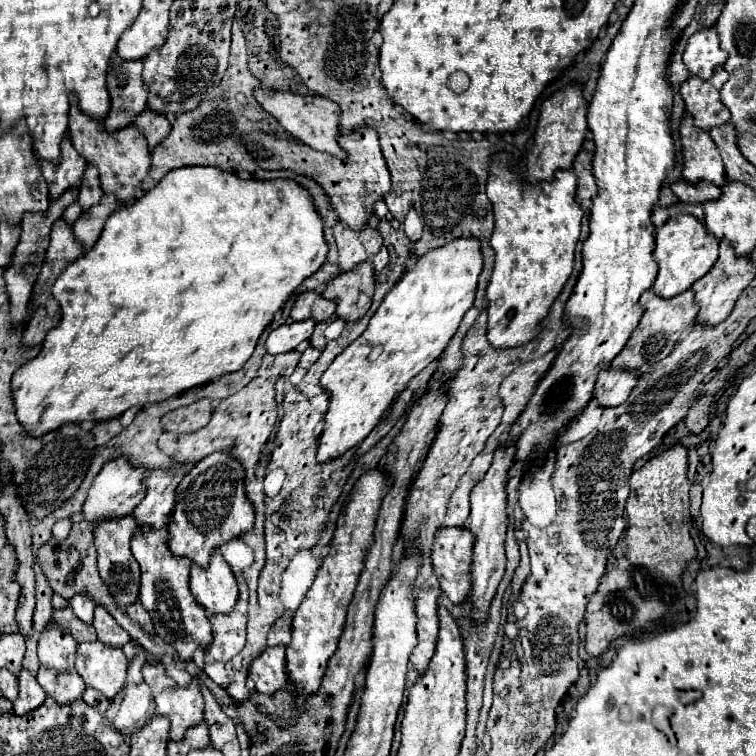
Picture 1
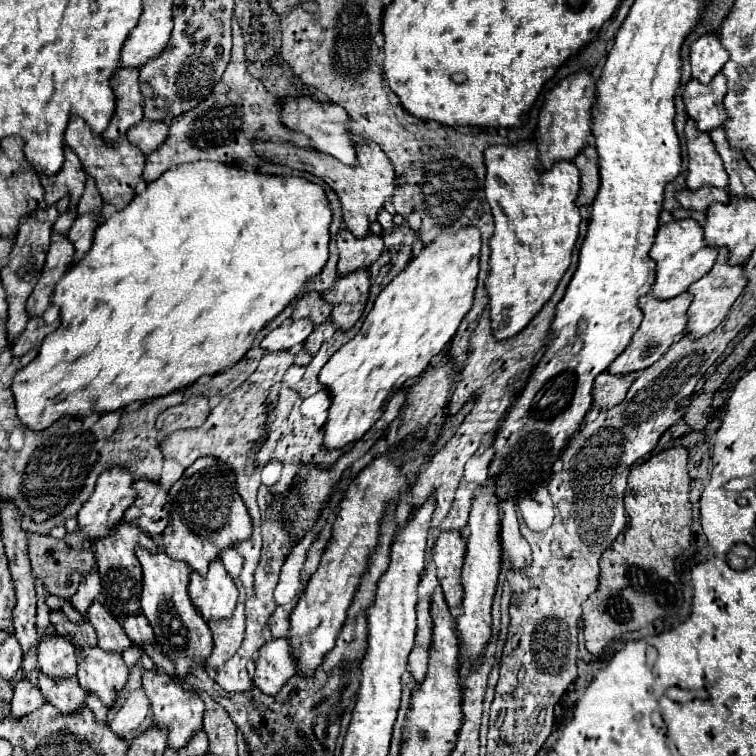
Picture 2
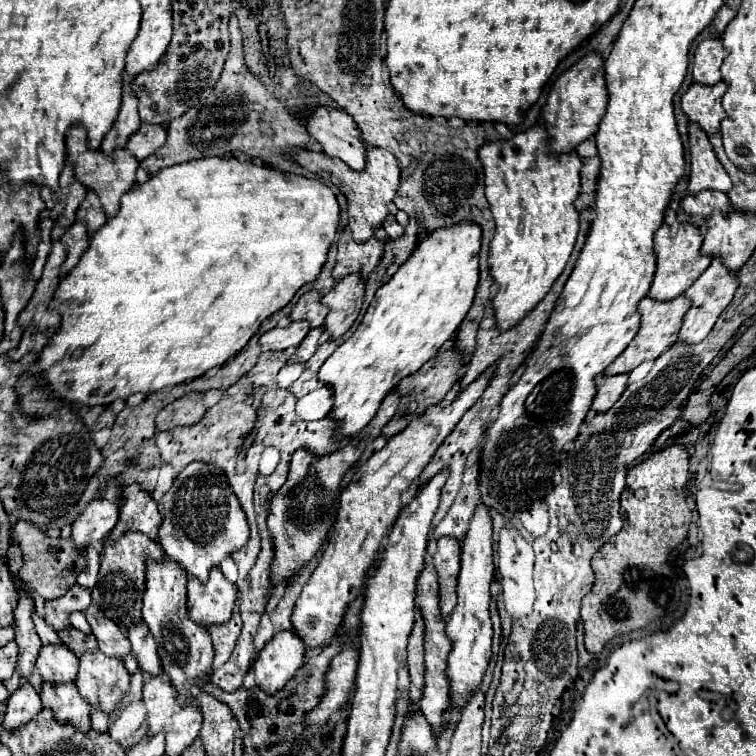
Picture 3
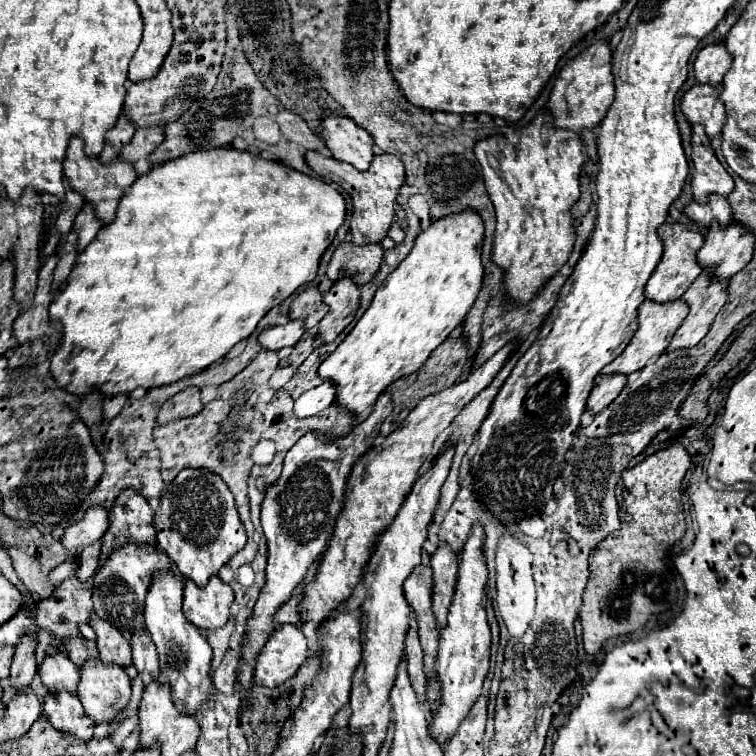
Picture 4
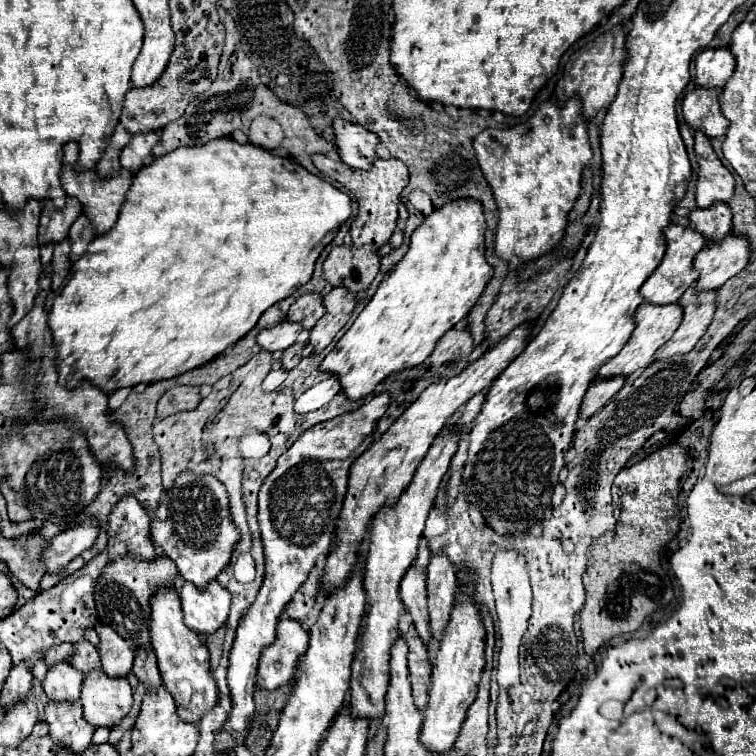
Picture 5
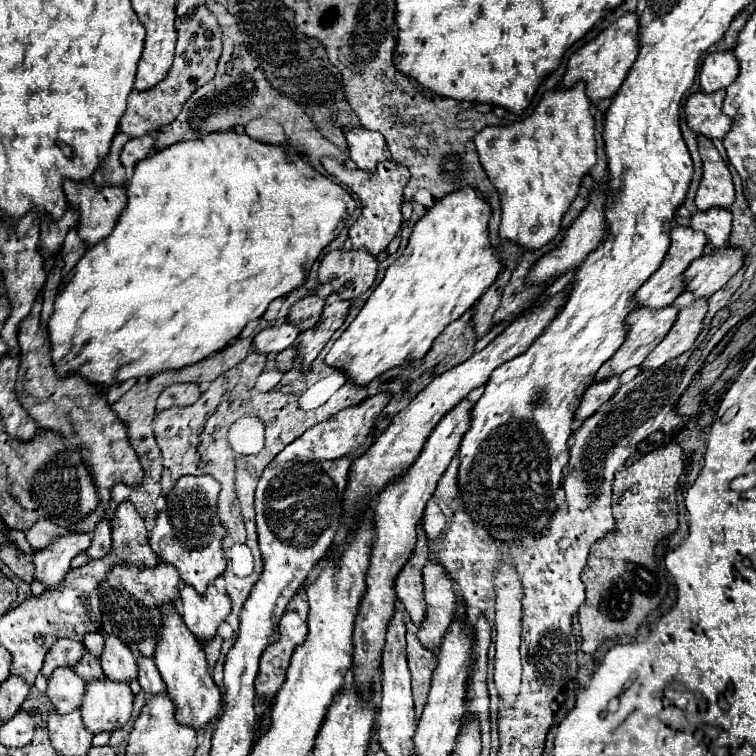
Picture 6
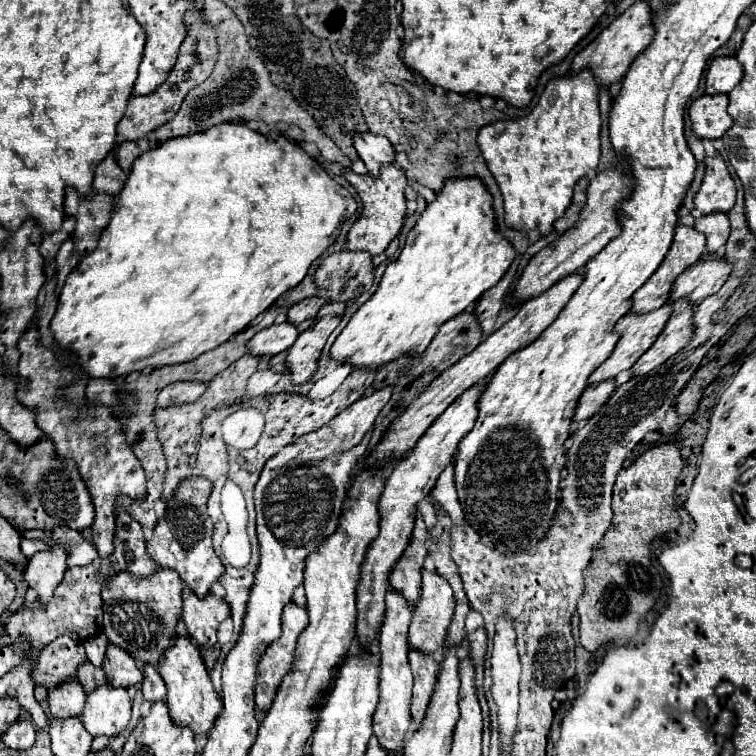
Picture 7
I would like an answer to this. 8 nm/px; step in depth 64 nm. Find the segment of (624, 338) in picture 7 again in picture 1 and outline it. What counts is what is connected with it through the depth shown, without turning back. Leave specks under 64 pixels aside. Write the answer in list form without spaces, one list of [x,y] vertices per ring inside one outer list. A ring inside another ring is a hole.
[[[646,290],[640,296],[640,306],[646,308],[644,316],[642,316],[638,328],[632,332],[632,336],[630,336],[628,344],[624,346],[624,350],[610,362],[610,368],[644,370],[648,366],[654,366],[656,362],[660,362],[662,358],[668,356],[668,352],[674,348],[674,344],[682,336],[682,332],[694,322],[696,314],[698,314],[692,290],[686,290],[686,292],[682,292],[674,298],[668,298],[668,300],[656,296],[652,290]]]

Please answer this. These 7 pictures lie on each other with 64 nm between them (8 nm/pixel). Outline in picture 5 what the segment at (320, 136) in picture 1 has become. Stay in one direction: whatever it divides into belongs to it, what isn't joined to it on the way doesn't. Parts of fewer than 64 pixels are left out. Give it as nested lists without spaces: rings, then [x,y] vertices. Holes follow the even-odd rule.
[[[338,118],[334,120],[334,134],[342,162],[356,170],[372,168],[374,160],[378,158],[376,148],[380,146],[380,138],[374,132],[368,132],[360,124],[350,124]]]

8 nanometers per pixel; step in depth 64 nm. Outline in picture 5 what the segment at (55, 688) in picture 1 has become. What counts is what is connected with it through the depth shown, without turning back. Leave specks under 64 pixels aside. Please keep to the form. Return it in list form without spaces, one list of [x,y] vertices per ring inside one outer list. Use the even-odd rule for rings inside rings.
[[[50,702],[46,706],[46,722],[50,726],[52,740],[72,754],[80,754],[92,744],[94,728],[82,718],[82,706],[78,702]]]

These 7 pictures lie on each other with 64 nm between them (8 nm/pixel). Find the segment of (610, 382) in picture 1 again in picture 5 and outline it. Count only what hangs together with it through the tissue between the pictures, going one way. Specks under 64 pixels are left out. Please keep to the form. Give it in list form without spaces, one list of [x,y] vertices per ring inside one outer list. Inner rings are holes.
[[[612,376],[612,378],[600,378],[594,380],[594,384],[588,388],[582,406],[580,406],[580,418],[588,420],[598,408],[602,408],[620,388],[624,386],[624,376]]]

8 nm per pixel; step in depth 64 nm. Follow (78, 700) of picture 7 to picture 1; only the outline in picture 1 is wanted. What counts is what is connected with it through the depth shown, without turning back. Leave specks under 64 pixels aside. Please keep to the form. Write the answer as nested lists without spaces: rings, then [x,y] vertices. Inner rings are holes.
[[[48,626],[38,640],[40,664],[48,670],[68,672],[74,668],[76,640],[56,626]]]

